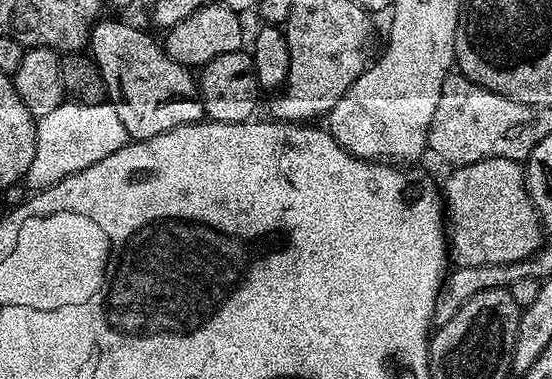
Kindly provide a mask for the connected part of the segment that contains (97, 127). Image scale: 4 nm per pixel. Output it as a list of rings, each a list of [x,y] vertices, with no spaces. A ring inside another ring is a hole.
[[[71,101],[62,102],[58,109],[36,119],[34,161],[30,161],[26,183],[29,183],[32,189],[52,187],[58,181],[94,165],[94,161],[110,157],[110,153],[122,149],[129,141],[126,125],[122,125],[111,103],[105,101],[86,105]]]

